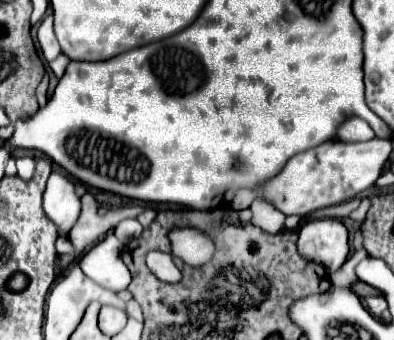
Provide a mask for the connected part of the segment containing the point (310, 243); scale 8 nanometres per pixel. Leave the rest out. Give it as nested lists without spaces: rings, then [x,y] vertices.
[[[309,219],[299,229],[297,247],[303,259],[321,263],[327,273],[335,273],[349,253],[347,227],[337,219]]]

